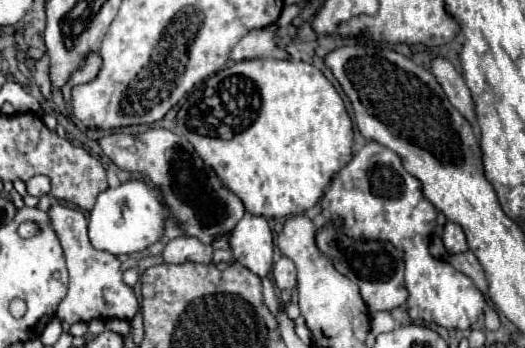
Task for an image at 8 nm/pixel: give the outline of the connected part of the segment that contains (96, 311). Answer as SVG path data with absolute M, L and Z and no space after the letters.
M52 205L48 211L50 219L52 219L52 229L56 231L60 245L64 249L64 257L66 257L66 265L68 265L68 273L70 273L70 283L68 283L68 293L64 297L64 301L60 303L56 317L62 321L78 323L78 321L90 321L90 319L102 319L106 321L108 317L118 317L118 319L132 319L140 305L138 299L132 291L132 287L124 285L122 281L122 271L120 271L120 261L106 253L106 251L98 251L90 245L88 239L88 221L84 217L84 213L80 209L70 209L66 205Z

